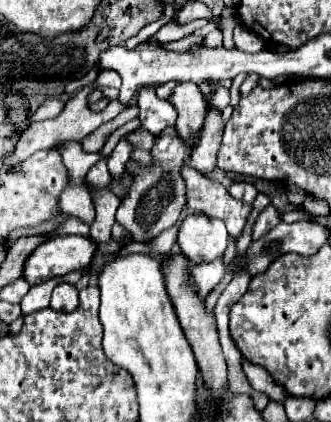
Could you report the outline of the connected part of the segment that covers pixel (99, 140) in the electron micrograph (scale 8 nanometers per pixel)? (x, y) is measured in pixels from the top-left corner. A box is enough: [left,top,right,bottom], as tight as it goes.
[81,106,138,153]

